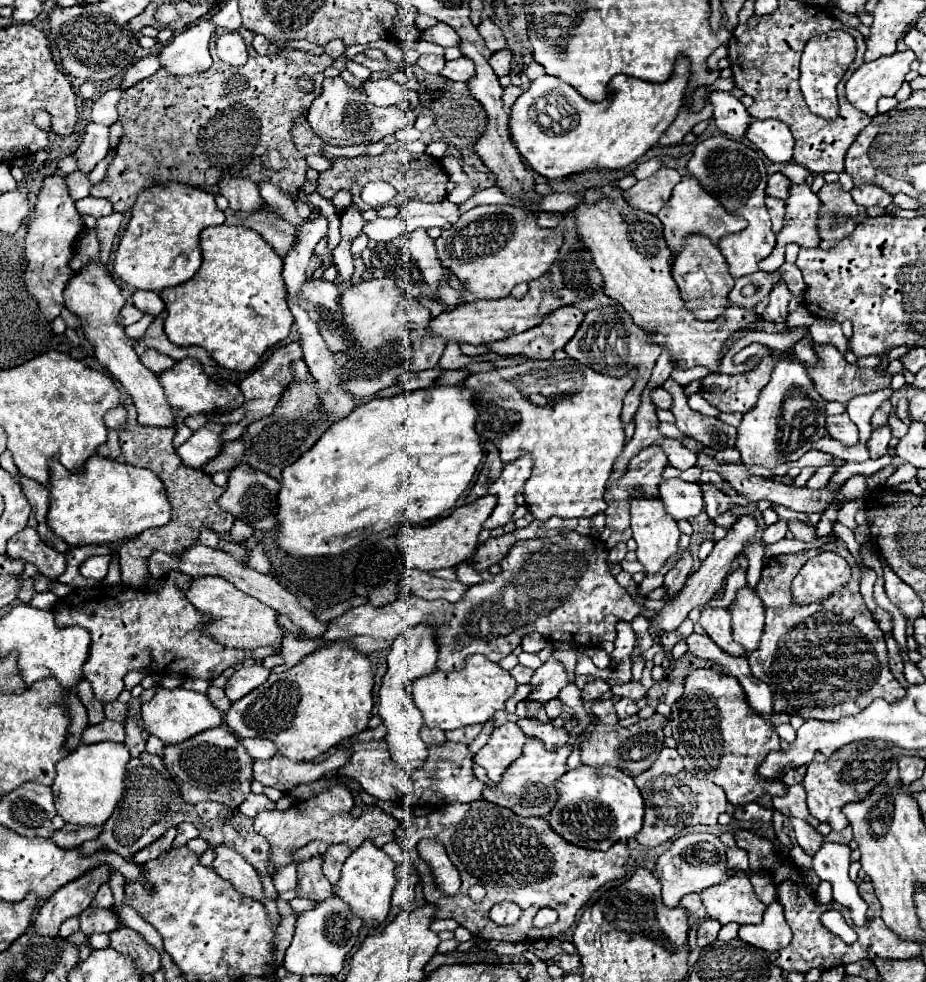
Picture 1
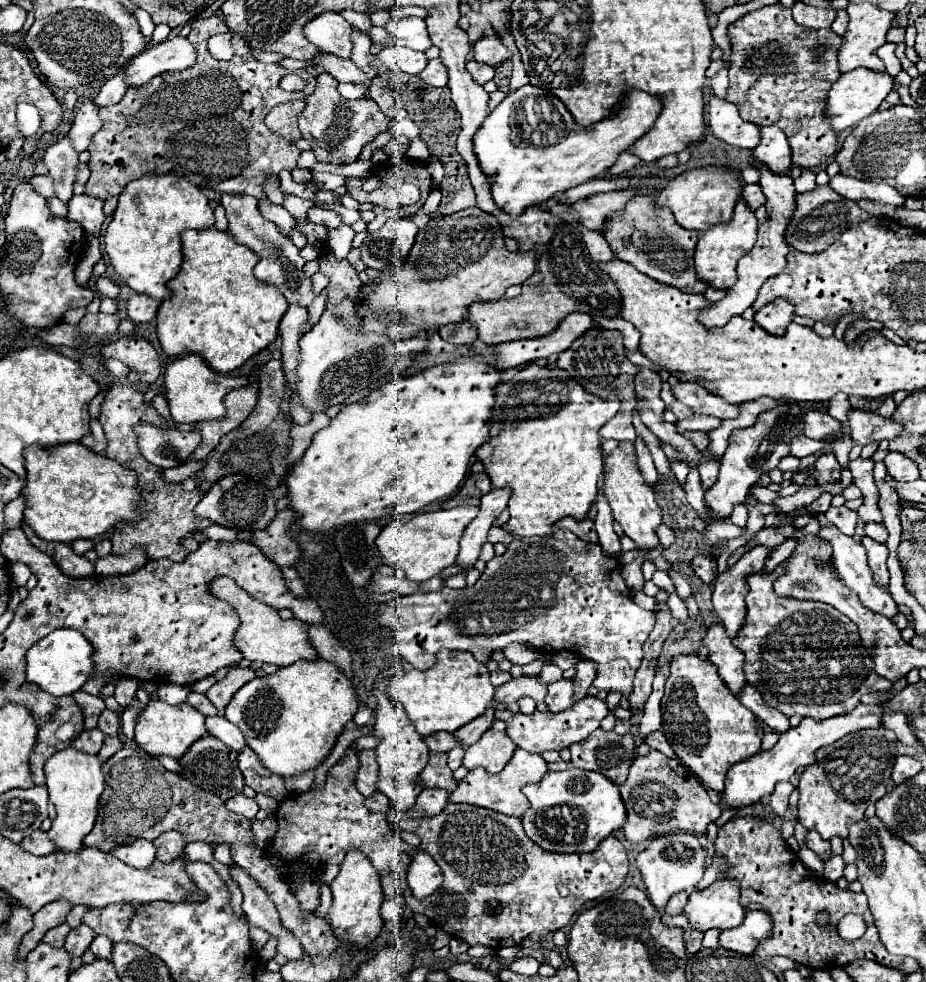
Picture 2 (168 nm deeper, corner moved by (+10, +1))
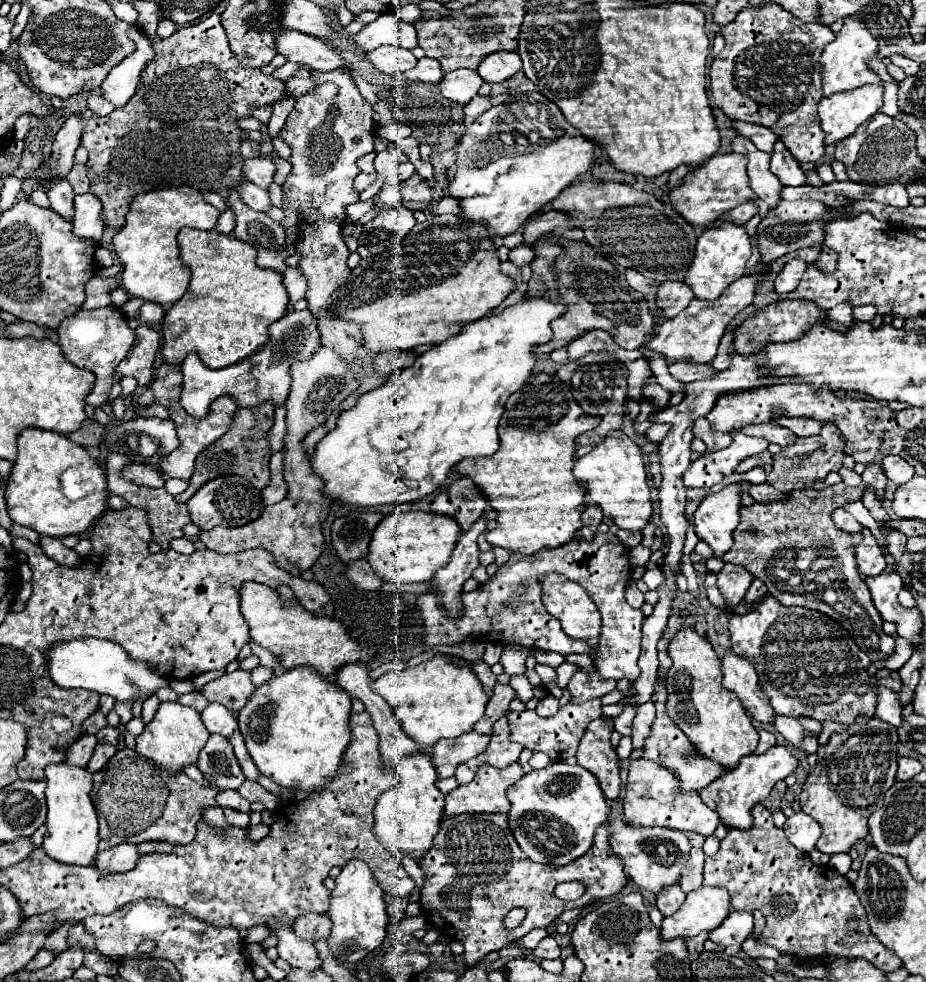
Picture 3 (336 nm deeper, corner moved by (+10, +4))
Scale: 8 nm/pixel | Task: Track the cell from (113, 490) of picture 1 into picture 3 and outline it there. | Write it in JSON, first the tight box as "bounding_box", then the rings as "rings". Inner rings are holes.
{"bounding_box":[6,430,110,538],"rings":[[[24,430],[18,436],[18,456],[14,462],[14,472],[10,474],[6,488],[6,502],[10,518],[20,526],[30,526],[38,534],[64,538],[70,534],[84,534],[106,510],[106,500],[110,492],[106,486],[106,472],[98,460],[80,444],[72,442],[64,434],[54,434],[48,430]]]}

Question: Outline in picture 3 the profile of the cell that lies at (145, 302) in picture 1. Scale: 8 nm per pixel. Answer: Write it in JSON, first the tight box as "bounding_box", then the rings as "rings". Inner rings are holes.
{"bounding_box":[138,302,164,324],"rings":[[[144,302],[142,308],[138,310],[138,320],[142,324],[152,324],[164,318],[164,306],[156,304],[156,302]]]}

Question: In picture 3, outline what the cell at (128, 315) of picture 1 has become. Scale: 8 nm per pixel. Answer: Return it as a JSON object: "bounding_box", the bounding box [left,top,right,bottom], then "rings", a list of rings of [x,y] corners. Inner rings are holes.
{"bounding_box":[58,306,134,406],"rings":[[[106,306],[98,310],[78,310],[74,316],[62,320],[62,324],[58,326],[58,336],[66,360],[78,368],[88,368],[96,376],[94,388],[88,396],[88,404],[102,406],[104,402],[108,402],[114,368],[120,364],[134,342],[134,330],[128,328],[128,320],[120,312],[120,308]]]}

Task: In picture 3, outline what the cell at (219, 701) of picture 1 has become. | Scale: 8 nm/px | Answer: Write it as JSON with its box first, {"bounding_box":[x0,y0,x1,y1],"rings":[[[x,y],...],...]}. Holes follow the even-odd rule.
{"bounding_box":[178,692,210,712],"rings":[[[190,692],[190,694],[184,694],[184,696],[180,696],[180,700],[178,700],[180,704],[184,704],[184,706],[192,706],[194,710],[198,710],[198,712],[202,712],[210,702],[200,694],[200,692]]]}

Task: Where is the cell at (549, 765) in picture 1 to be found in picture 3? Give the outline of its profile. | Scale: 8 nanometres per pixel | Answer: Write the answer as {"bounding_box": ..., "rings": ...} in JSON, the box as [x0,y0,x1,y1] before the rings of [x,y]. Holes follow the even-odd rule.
{"bounding_box":[444,762,524,816],"rings":[[[512,762],[502,770],[490,764],[482,764],[472,782],[458,786],[446,796],[444,812],[446,816],[464,812],[510,812],[510,800],[506,798],[506,790],[516,784],[522,776],[524,770],[520,762]]]}

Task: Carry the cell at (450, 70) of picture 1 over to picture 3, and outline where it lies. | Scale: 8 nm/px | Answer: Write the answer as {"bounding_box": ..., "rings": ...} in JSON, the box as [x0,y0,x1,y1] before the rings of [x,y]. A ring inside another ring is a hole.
{"bounding_box":[406,58,442,84],"rings":[[[420,58],[418,60],[420,64],[412,70],[406,72],[406,78],[408,80],[418,80],[418,82],[432,82],[432,84],[438,84],[442,80],[442,70],[440,70],[440,64],[434,60],[434,58]]]}

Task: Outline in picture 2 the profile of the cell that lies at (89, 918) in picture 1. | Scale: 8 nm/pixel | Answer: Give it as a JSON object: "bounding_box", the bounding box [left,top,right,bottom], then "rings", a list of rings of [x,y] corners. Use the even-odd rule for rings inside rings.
{"bounding_box":[64,925,94,957],"rings":[[[80,925],[78,929],[72,929],[68,933],[64,947],[66,947],[70,957],[82,957],[84,951],[90,947],[92,939],[94,939],[94,931],[90,927],[86,927],[86,925]]]}

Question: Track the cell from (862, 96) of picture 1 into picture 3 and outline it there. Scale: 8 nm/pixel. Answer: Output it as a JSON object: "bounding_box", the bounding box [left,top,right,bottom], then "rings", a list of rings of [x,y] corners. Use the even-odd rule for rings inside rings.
{"bounding_box":[818,84,884,144],"rings":[[[864,84],[854,90],[836,92],[818,104],[820,126],[826,132],[826,144],[836,144],[854,134],[854,130],[882,108],[884,84]]]}

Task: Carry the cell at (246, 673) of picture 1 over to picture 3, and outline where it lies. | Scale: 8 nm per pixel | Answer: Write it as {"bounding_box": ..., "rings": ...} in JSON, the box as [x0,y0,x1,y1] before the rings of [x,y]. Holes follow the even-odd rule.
{"bounding_box":[202,668,254,712],"rings":[[[240,668],[234,670],[232,674],[224,674],[222,678],[208,682],[202,688],[202,694],[210,702],[218,702],[232,712],[238,712],[252,692],[254,692],[254,684],[250,680],[250,672]]]}

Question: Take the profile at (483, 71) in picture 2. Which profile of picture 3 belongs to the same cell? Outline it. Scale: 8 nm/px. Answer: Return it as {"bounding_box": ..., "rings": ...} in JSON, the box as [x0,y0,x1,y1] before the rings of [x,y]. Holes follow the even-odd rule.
{"bounding_box":[440,68,484,104],"rings":[[[458,68],[450,74],[446,74],[440,82],[440,92],[448,100],[456,104],[468,104],[480,90],[484,80],[478,76],[476,70],[472,68]]]}

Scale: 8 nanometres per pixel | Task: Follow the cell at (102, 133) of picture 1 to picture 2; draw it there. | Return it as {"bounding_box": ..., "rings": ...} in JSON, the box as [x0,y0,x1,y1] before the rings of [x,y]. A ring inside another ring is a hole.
{"bounding_box":[44,137,78,203],"rings":[[[64,137],[48,147],[44,155],[44,165],[48,167],[48,175],[54,181],[54,193],[60,201],[68,203],[72,197],[72,183],[76,177],[78,153],[72,149],[70,141]]]}

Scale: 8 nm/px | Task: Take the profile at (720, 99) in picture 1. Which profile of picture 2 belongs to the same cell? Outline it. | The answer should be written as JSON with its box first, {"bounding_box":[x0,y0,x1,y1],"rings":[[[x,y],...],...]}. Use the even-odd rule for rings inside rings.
{"bounding_box":[708,97,760,149],"rings":[[[712,97],[708,107],[708,125],[714,137],[740,147],[740,149],[754,149],[760,139],[760,127],[754,123],[744,121],[738,115],[738,107],[720,99]]]}

